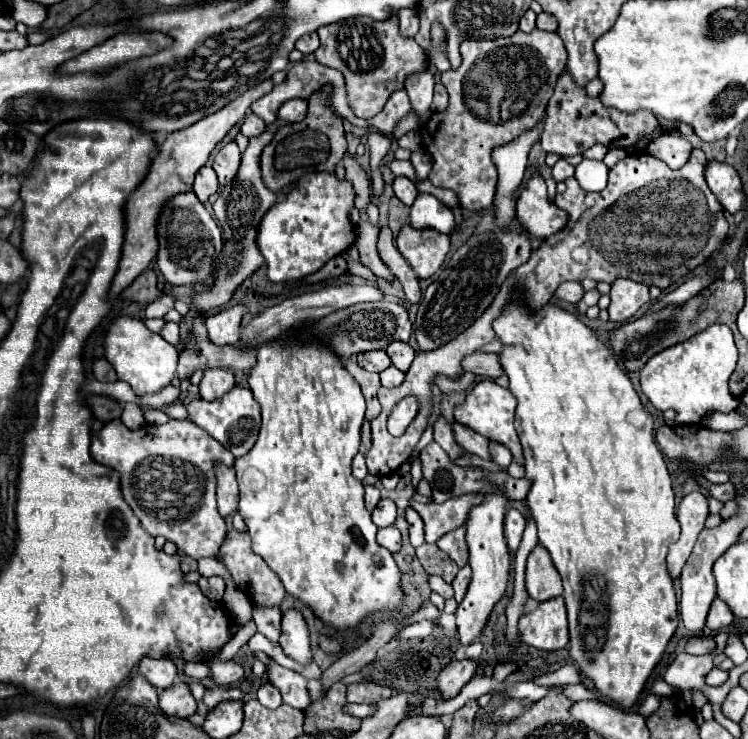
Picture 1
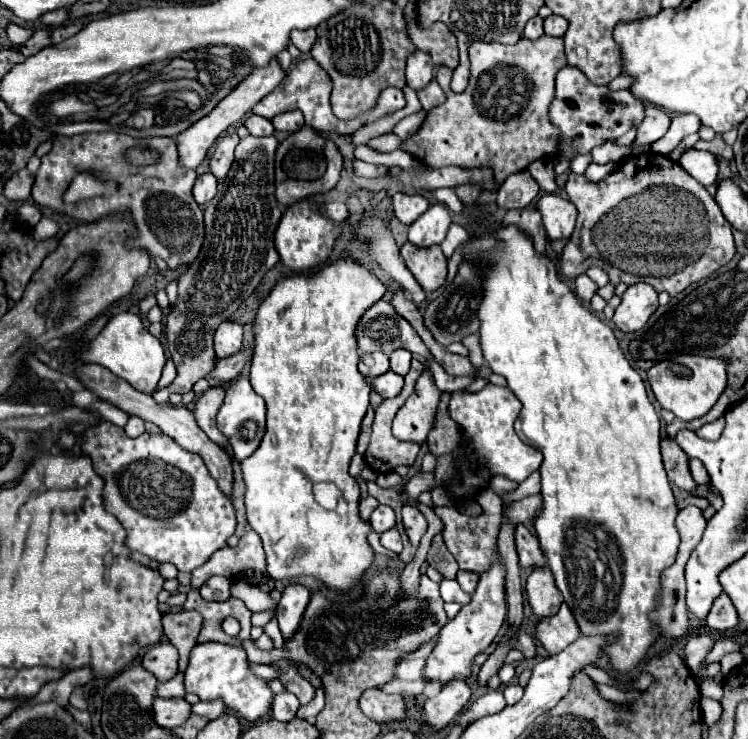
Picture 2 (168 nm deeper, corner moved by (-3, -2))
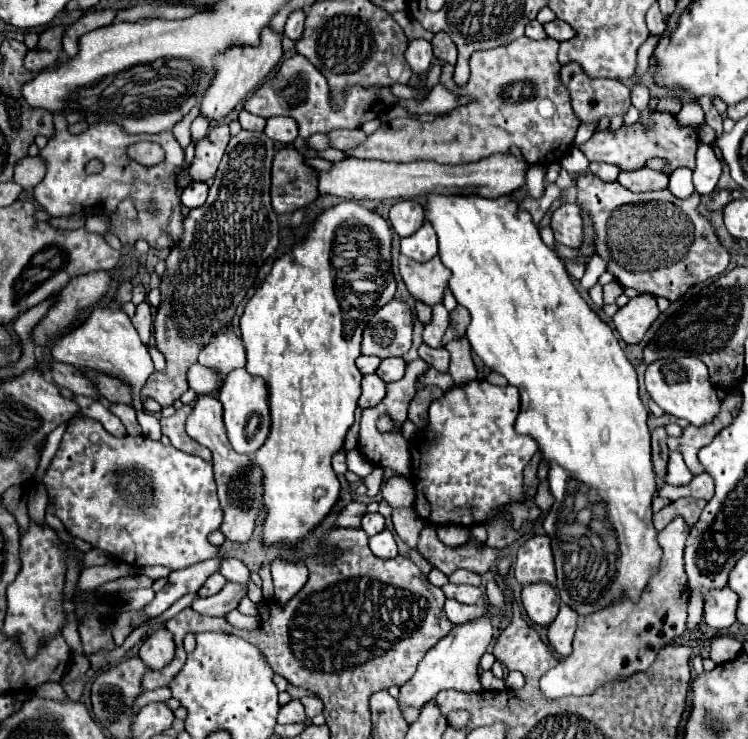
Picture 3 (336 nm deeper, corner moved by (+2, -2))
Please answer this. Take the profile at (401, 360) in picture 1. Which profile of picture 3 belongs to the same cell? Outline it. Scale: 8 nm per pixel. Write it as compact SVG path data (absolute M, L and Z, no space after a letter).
M384 358L376 370L376 374L380 374L380 378L384 378L384 382L396 382L404 376L404 366L406 362L402 358Z

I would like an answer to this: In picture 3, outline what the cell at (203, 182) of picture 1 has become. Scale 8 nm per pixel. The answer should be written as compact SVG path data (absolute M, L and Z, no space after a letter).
M190 182L182 192L182 204L188 208L198 208L206 202L208 184L206 182Z

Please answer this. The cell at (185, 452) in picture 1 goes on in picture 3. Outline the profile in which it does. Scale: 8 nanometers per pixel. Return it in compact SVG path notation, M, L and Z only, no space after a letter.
M72 418L42 484L46 484L50 498L56 502L56 516L72 536L112 552L128 564L162 564L170 570L180 570L218 556L220 548L208 540L208 536L220 528L224 516L218 504L212 462L184 454L174 446L164 446L146 436L116 438L92 418Z

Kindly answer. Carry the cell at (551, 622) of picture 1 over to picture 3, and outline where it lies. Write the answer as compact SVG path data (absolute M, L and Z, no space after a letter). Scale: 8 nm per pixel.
M562 606L554 622L548 626L548 642L558 656L568 656L568 652L572 652L576 620L578 620L578 614L572 612L572 608Z

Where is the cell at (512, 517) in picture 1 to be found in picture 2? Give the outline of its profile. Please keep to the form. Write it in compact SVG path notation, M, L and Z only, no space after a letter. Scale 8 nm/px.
M517 524L517 552L519 552L519 564L523 568L545 566L545 556L541 552L541 544L537 544L537 536L531 534L523 524Z

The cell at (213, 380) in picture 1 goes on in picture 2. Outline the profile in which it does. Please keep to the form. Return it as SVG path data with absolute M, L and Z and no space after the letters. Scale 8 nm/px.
M213 386L209 388L207 392L203 392L197 402L195 402L195 418L197 418L197 424L199 428L215 442L219 444L227 454L229 458L233 458L233 450L229 448L229 442L225 440L225 436L221 436L219 428L217 428L217 412L223 404L223 396L225 396L225 390L221 386Z

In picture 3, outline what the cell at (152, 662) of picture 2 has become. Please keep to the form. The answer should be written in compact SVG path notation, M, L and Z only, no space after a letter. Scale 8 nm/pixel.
M166 628L154 630L140 646L140 658L150 670L160 670L168 666L174 658L174 640Z

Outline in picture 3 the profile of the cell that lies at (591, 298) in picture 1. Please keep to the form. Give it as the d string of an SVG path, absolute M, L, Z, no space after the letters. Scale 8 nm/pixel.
M610 282L604 286L604 304L614 304L614 300L622 294L622 286L618 282Z

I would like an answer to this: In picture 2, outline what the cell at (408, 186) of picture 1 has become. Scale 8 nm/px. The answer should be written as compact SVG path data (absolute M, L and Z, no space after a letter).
M401 192L393 196L393 212L401 224L407 224L407 226L413 224L427 208L429 208L429 200L425 196L419 196L419 194L409 196Z

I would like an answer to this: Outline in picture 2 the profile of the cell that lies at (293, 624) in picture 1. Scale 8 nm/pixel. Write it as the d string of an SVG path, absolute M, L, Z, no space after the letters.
M291 582L285 586L283 598L277 604L277 620L279 620L281 634L285 638L291 638L295 630L299 628L299 622L301 622L301 616L309 598L311 598L311 592L307 586L297 584L297 582Z

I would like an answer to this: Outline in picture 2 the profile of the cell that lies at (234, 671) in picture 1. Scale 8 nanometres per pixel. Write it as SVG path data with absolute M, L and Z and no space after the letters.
M205 642L193 648L185 670L185 692L197 694L201 702L221 700L225 704L225 712L235 712L247 722L263 720L269 714L275 696L267 682L249 670L245 650L241 646L221 642Z

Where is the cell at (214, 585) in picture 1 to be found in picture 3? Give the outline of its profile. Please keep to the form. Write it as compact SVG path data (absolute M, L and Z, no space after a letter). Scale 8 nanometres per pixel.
M212 574L212 576L204 582L204 586L198 590L198 596L212 596L212 594L220 592L220 590L224 588L224 584L226 584L226 578L224 578L222 574Z

